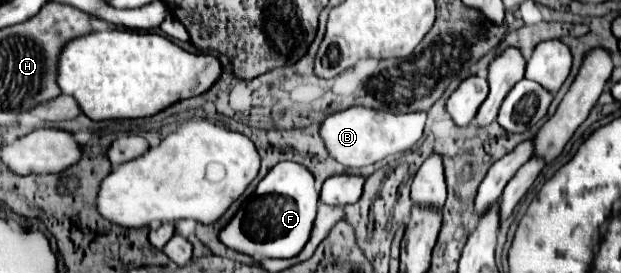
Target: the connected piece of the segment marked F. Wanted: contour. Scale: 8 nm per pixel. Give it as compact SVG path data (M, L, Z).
M282 161L270 169L270 173L258 183L256 191L244 201L236 215L218 233L218 239L250 257L294 257L310 239L310 231L316 219L318 191L314 189L314 177L292 161Z

